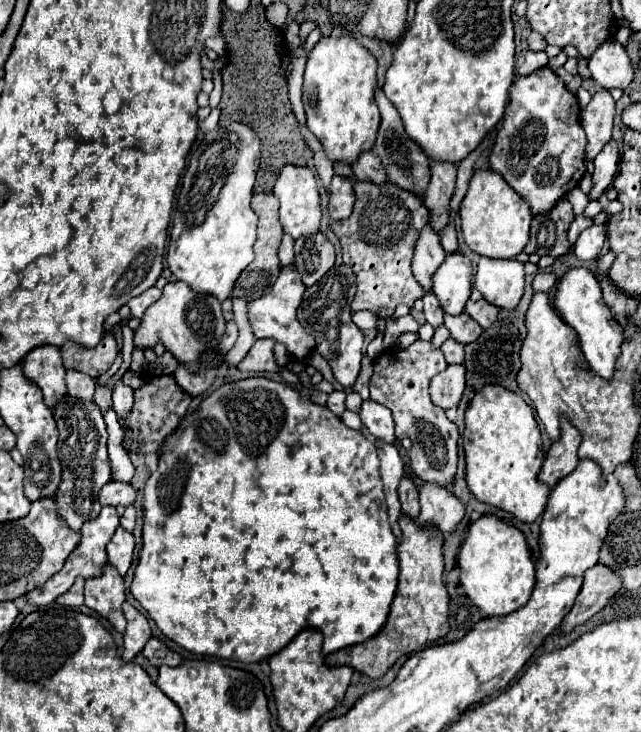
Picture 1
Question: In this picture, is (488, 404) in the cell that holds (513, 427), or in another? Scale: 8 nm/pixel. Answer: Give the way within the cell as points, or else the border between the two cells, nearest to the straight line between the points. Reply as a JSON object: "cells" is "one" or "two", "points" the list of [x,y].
{"cells":"one","points":[[499,417]]}

